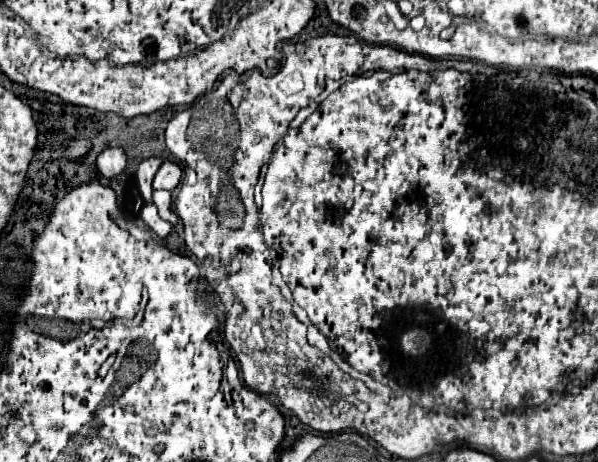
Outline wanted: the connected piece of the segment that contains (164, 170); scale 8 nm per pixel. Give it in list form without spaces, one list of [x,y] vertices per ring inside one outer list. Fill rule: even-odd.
[[[166,160],[154,176],[154,188],[156,190],[160,190],[160,188],[162,190],[174,190],[180,182],[180,176],[182,176],[182,170],[178,168],[178,164]]]

